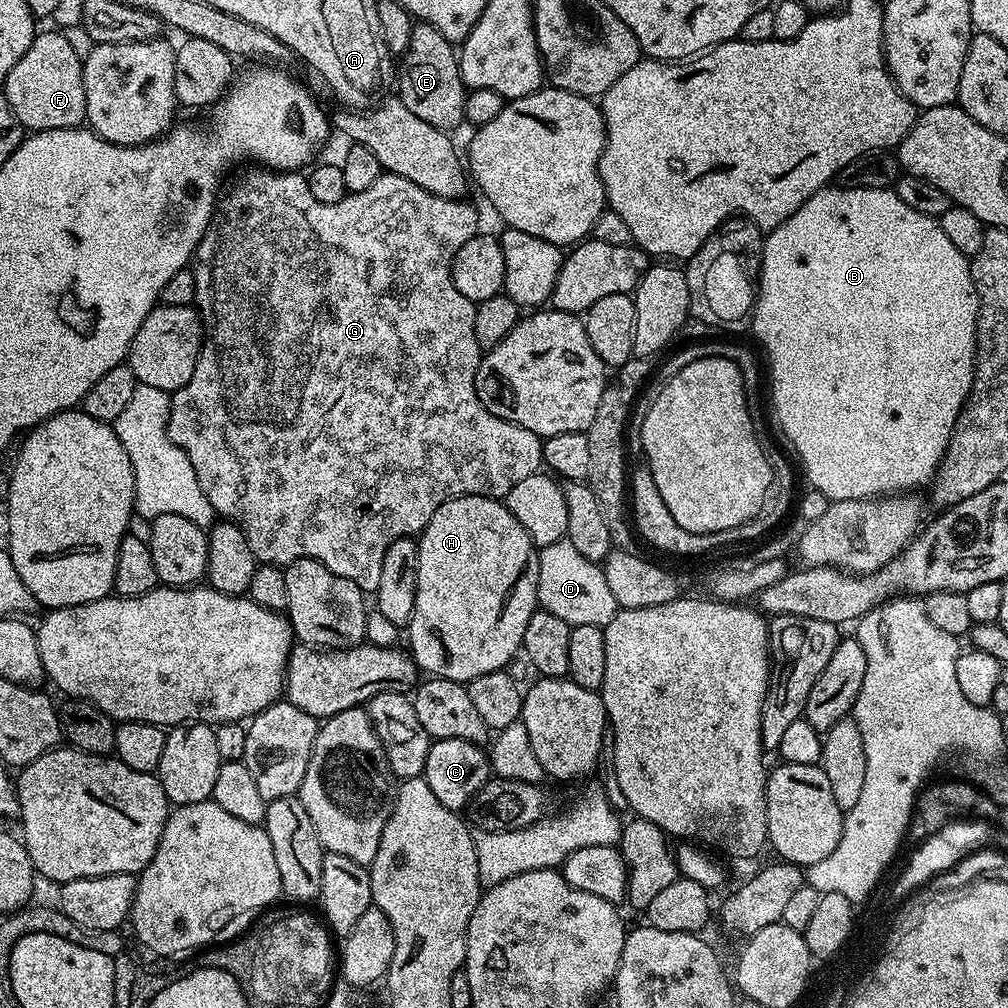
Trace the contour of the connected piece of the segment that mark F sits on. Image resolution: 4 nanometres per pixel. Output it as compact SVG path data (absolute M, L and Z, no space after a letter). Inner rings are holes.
M41 31L36 35L36 37L30 42L30 50L26 50L26 54L22 54L22 58L18 58L18 62L14 62L14 70L10 70L10 74L2 82L2 94L8 100L8 105L12 108L12 113L18 118L21 128L31 130L32 132L62 130L63 128L78 128L81 127L86 120L86 90L84 89L84 66L81 53L76 53L75 46L64 37L67 35L65 35L63 31L53 31L54 32Z

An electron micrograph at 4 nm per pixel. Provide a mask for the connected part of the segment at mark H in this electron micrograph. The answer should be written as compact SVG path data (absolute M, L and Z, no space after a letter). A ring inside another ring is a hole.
M459 496L453 500L442 502L438 510L434 510L434 518L424 527L424 531L419 533L416 545L416 555L414 559L416 588L413 594L412 616L406 625L406 645L417 669L421 673L438 680L453 680L462 685L467 685L468 681L474 678L482 678L482 674L499 672L507 669L508 663L512 660L515 652L521 651L524 635L526 634L526 622L538 611L538 558L540 557L538 546L526 534L526 529L522 527L522 522L510 514L507 503L503 499L491 496Z

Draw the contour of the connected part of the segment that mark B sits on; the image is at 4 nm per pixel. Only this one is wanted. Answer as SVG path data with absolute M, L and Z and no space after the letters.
M829 186L821 188L815 192L804 205L786 222L782 222L777 228L771 229L767 233L764 241L764 254L760 257L760 283L756 294L756 307L752 309L750 321L751 331L756 331L756 336L760 339L760 344L764 347L764 352L768 355L768 368L772 371L772 412L776 415L776 420L780 423L780 428L784 431L784 436L796 447L796 452L800 455L800 460L804 463L804 472L808 475L808 484L816 488L822 494L826 494L828 501L834 500L871 500L873 498L884 498L889 494L904 494L908 488L916 488L919 484L924 484L933 479L936 469L940 467L940 460L948 450L948 443L952 437L952 431L956 425L956 419L960 416L960 411L964 408L964 403L968 400L968 395L974 382L976 373L976 319L980 309L980 296L976 292L976 284L972 281L972 265L969 257L964 256L952 245L950 238L942 234L942 226L939 219L918 214L898 198L898 194L892 188L842 188L839 186Z

